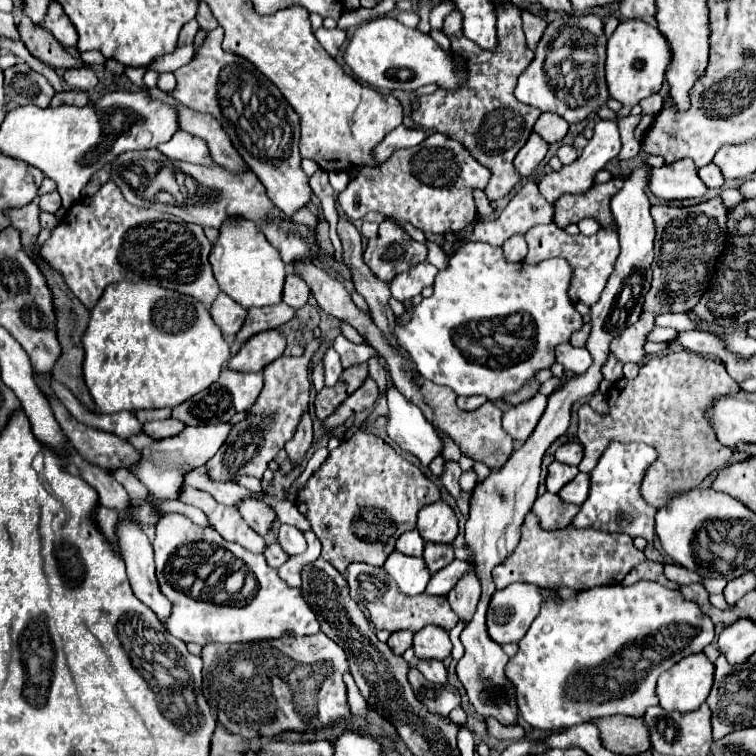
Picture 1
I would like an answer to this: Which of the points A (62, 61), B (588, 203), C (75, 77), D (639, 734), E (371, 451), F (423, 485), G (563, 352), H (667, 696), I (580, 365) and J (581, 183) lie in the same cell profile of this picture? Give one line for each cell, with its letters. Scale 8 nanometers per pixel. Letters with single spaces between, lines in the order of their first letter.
A
B
C
D
E F
G I
H
J

